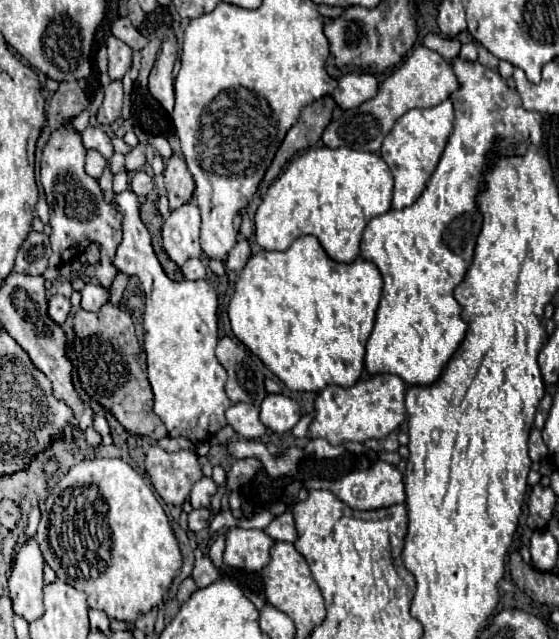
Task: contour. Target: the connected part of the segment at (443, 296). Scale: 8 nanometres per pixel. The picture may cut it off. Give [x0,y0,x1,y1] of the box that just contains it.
[361,58,543,386]

